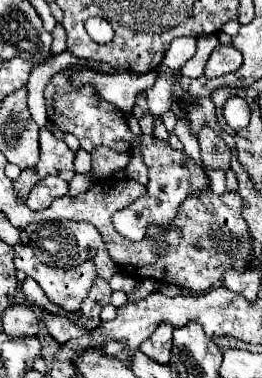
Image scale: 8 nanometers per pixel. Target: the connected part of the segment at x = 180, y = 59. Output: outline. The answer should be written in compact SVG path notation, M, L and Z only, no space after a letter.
M194 37L174 39L170 49L166 51L166 57L162 63L174 71L180 71L186 65L186 61L194 57L194 51L196 51L196 39Z

